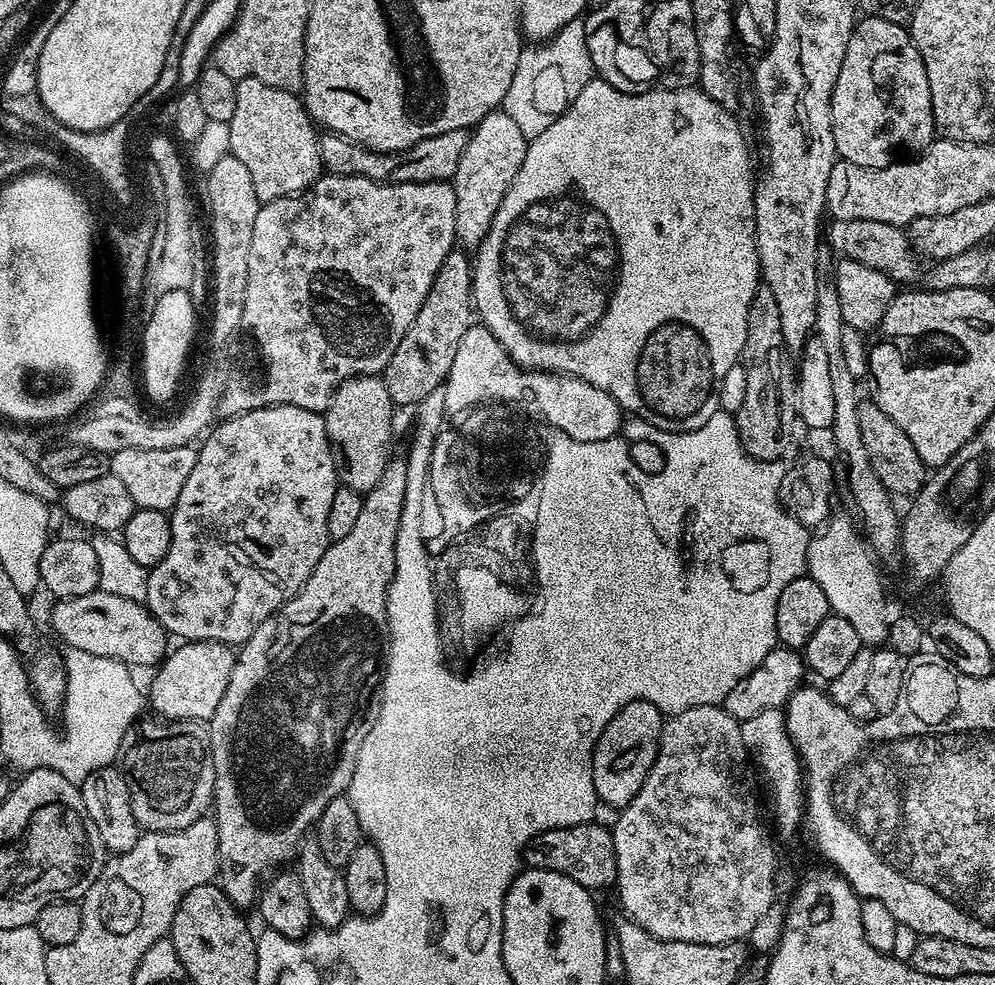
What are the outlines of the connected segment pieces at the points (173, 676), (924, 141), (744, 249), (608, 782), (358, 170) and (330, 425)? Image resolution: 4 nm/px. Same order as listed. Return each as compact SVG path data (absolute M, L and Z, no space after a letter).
M189 640L179 646L181 648L173 647L155 669L152 689L146 692L150 708L152 704L156 711L153 713L166 720L211 721L218 702L222 702L222 694L226 694L236 652L229 645L213 640Z
M870 16L857 23L850 42L846 46L846 58L842 58L842 70L838 70L838 78L832 91L832 133L837 157L846 162L854 162L854 166L866 166L867 168L885 168L887 164L897 163L905 154L923 152L932 143L937 131L930 102L930 82L926 78L926 66L922 62L922 54L918 54L912 41L911 31L905 25L886 22L880 16Z
M594 78L586 86L582 86L582 94L570 102L570 106L538 138L528 142L526 158L522 158L522 166L518 170L518 178L506 190L506 198L502 198L502 206L498 206L498 214L494 214L494 222L490 222L490 230L486 238L480 243L479 248L474 252L474 263L472 266L472 298L474 301L474 312L479 323L494 334L494 338L504 347L508 357L521 368L527 370L539 370L541 372L554 372L566 376L578 376L581 380L592 383L598 390L604 390L620 404L621 409L628 416L637 416L654 426L658 426L667 432L681 433L694 430L702 426L720 408L720 397L714 394L714 389L719 385L720 379L740 360L740 352L746 342L746 314L750 310L750 302L754 298L756 289L761 283L760 259L756 249L756 211L754 210L754 198L756 197L757 173L752 173L752 152L748 149L748 140L740 129L740 124L735 120L729 109L723 108L714 98L710 98L699 87L690 88L657 88L649 87L647 90L633 90L623 92L612 84L599 78Z
M635 700L622 706L622 710L610 718L592 752L594 790L601 805L609 804L613 810L625 808L634 794L642 790L642 782L646 782L646 774L650 774L650 766L656 760L665 719L658 706L645 700Z
M463 128L446 130L446 134L438 134L410 146L404 152L376 152L373 148L362 146L350 138L340 136L336 132L325 131L320 136L320 162L325 173L333 176L361 176L370 178L379 184L421 184L435 180L451 181L458 170L458 162L468 145L469 133Z
M379 375L352 376L336 388L322 415L336 463L336 478L343 487L366 494L378 486L378 478L382 478L382 470L386 470L393 455L392 411L392 399Z

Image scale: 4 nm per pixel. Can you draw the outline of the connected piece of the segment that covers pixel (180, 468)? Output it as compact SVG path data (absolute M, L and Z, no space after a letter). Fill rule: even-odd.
M192 444L186 446L170 446L170 450L118 450L110 456L110 474L118 478L126 485L126 490L137 508L149 508L150 510L162 510L171 513L174 502L178 502L178 493L190 478L196 461L196 448Z

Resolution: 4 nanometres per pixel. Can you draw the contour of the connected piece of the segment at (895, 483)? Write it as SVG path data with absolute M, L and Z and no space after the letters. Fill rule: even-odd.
M861 399L857 410L862 446L866 446L866 458L870 458L870 466L874 474L878 474L882 486L886 486L886 490L896 498L915 496L922 490L930 472L922 462L922 458L918 458L918 450L914 450L914 442L910 442L902 426L898 426L898 422L894 422L894 418L890 418L890 414L885 414L878 405L872 403L871 399Z

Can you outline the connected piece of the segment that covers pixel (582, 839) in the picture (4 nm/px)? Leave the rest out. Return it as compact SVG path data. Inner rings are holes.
M589 822L572 827L560 827L536 835L530 843L524 845L523 863L529 868L550 870L573 878L583 888L597 890L615 885L616 855L612 833L607 827Z

